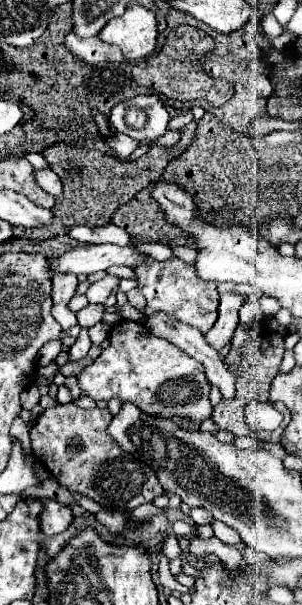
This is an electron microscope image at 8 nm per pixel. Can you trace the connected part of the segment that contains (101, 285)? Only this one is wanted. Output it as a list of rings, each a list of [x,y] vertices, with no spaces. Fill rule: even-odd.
[[[106,275],[102,281],[92,283],[86,292],[89,303],[104,303],[108,299],[108,295],[118,287],[118,283],[120,283],[120,279],[114,275]]]

